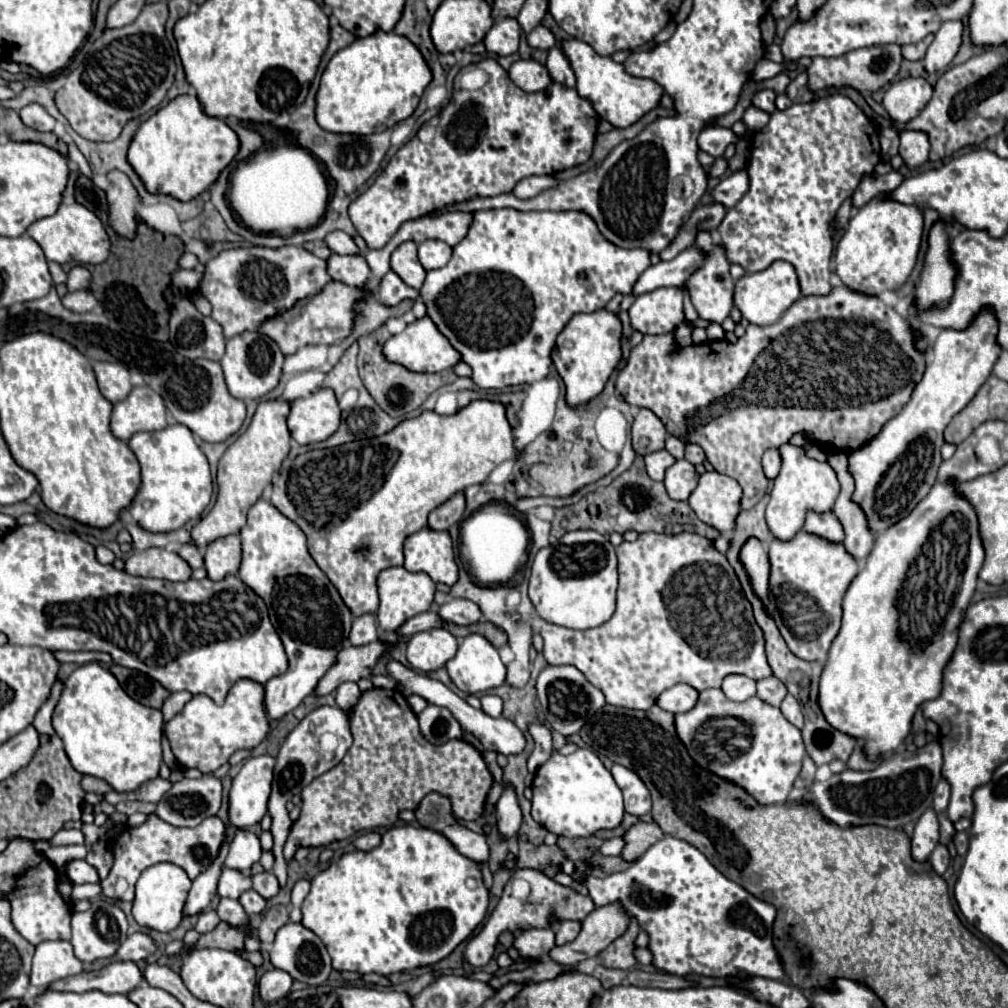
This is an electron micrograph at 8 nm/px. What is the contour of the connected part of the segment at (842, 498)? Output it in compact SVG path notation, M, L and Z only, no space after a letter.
M829 453L827 461L837 471L837 477L841 483L841 493L833 505L833 515L841 521L841 525L845 529L843 547L855 561L861 563L871 553L875 537L867 527L867 519L865 519L861 507L851 501L855 483L853 483L851 473L847 471L847 455L845 453Z

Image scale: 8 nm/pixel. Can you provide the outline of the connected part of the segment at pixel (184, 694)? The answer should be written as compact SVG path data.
M179 691L179 693L171 693L171 697L163 703L163 715L165 715L165 721L169 721L171 717L175 717L183 707L185 703L191 699L193 695L189 691Z

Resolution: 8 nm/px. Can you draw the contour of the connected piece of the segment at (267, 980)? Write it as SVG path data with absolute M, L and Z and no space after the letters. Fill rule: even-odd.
M279 969L267 971L257 983L257 995L265 1005L275 1003L289 993L291 983L293 983L293 979L285 971L279 971Z

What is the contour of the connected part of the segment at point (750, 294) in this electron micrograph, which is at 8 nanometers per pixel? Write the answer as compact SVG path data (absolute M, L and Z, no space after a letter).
M775 261L769 269L757 271L757 273L747 273L735 283L735 295L733 301L741 315L753 323L753 325L771 325L775 323L791 303L795 303L801 297L799 281L795 275L795 269L787 261Z

